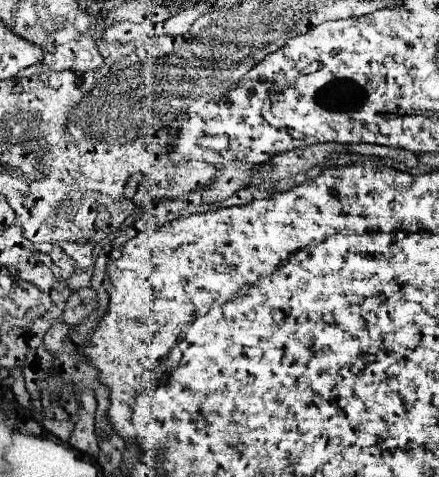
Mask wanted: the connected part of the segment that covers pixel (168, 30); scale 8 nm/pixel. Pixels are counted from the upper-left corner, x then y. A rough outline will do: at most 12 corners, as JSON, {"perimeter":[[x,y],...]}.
{"perimeter":[[206,3],[184,7],[160,23],[162,35],[186,35],[208,11]]}

